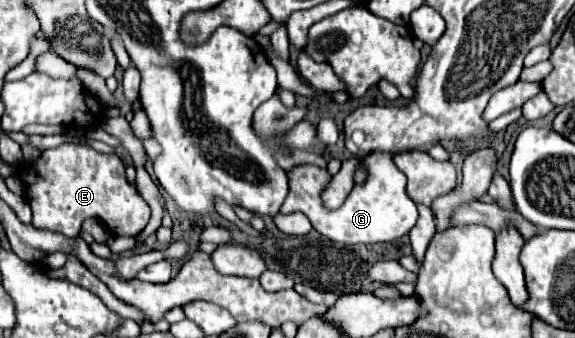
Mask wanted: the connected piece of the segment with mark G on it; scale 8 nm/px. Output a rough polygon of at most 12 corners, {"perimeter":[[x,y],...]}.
{"perimeter":[[387,153],[361,161],[333,211],[327,169],[289,169],[281,213],[305,213],[343,245],[387,243],[417,223],[405,175]]}

